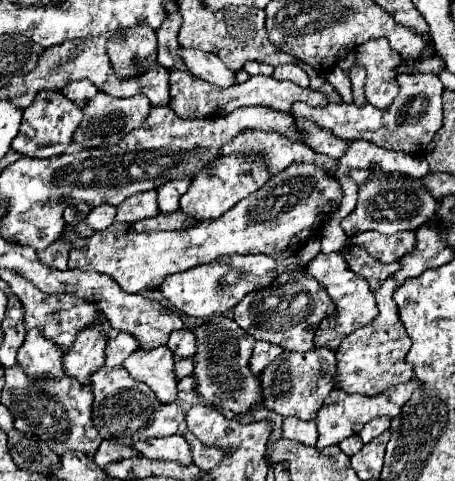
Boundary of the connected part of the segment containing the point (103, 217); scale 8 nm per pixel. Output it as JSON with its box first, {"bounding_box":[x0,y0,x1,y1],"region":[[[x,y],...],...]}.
{"bounding_box":[87,204,115,230],"region":[[[101,204],[97,208],[91,210],[91,214],[87,216],[87,224],[91,224],[91,228],[95,230],[105,230],[113,224],[115,220],[115,206],[111,204]]]}

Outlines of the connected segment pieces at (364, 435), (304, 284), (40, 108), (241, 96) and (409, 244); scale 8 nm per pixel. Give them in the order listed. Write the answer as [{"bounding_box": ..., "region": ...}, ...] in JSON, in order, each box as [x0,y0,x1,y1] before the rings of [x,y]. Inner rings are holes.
[{"bounding_box":[359,416,393,444],"region":[[[391,416],[373,418],[371,422],[367,422],[367,424],[361,428],[359,438],[361,438],[361,440],[367,444],[367,442],[371,442],[373,438],[377,438],[379,434],[383,434],[385,430],[389,430],[389,428],[391,428],[391,422],[393,422],[393,418],[391,418]]]},{"bounding_box":[233,270,335,352],"region":[[[287,270],[281,272],[271,286],[245,296],[235,306],[233,314],[233,320],[255,340],[277,344],[283,350],[307,352],[315,350],[315,330],[323,318],[335,314],[335,304],[331,302],[325,288],[317,284],[315,278],[309,276],[305,270]]]},{"bounding_box":[13,90,83,158],"region":[[[41,90],[35,96],[33,104],[23,110],[23,122],[17,138],[13,140],[13,150],[27,152],[29,158],[57,156],[71,144],[71,136],[81,118],[83,118],[83,112],[79,112],[79,108],[75,108],[75,104],[71,104],[71,100],[67,100],[63,94]]]},{"bounding_box":[171,72,329,118],"region":[[[171,72],[171,110],[179,116],[179,118],[205,118],[205,116],[213,116],[213,114],[229,114],[235,108],[241,106],[263,106],[269,110],[277,110],[277,112],[291,112],[295,102],[307,102],[309,106],[325,106],[329,104],[327,96],[319,90],[313,88],[301,88],[297,84],[291,82],[277,82],[275,78],[269,76],[251,76],[247,82],[243,84],[235,84],[231,88],[215,88],[213,84],[207,84],[199,78],[195,78],[189,72]]]},{"bounding_box":[353,232,415,262],"region":[[[363,232],[353,236],[355,244],[363,244],[371,256],[379,262],[397,262],[413,248],[415,232],[401,232],[399,236],[383,236],[379,232]]]}]

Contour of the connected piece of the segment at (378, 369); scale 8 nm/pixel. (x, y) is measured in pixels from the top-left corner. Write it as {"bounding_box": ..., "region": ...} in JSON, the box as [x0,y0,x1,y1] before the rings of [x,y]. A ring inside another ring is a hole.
{"bounding_box":[335,278,413,396],"region":[[[389,278],[375,292],[379,316],[369,326],[363,326],[355,334],[347,336],[343,340],[343,344],[339,346],[339,350],[335,352],[337,354],[337,374],[339,374],[337,386],[343,388],[343,392],[377,396],[377,394],[385,392],[387,388],[409,382],[413,378],[413,368],[411,368],[411,364],[405,362],[411,340],[399,320],[397,304],[393,302],[395,288],[397,288],[397,282],[393,278]]]}

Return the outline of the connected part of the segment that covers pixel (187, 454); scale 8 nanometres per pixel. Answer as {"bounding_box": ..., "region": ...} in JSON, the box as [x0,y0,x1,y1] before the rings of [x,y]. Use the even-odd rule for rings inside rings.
{"bounding_box":[131,436,191,464],"region":[[[167,436],[151,438],[151,440],[137,440],[131,444],[141,456],[151,460],[175,460],[181,464],[191,464],[191,450],[185,444],[183,436]]]}

